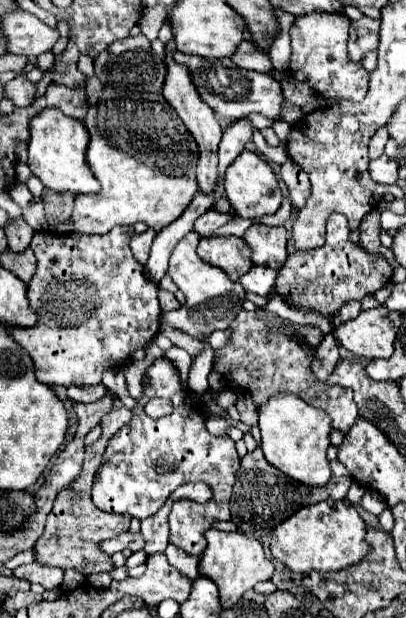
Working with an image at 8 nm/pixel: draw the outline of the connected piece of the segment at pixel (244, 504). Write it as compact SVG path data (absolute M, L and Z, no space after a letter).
M256 447L256 451L248 453L242 459L240 475L236 479L234 493L232 493L232 499L230 499L232 521L236 523L236 527L242 533L246 533L250 537L260 537L262 533L272 531L278 523L282 523L284 519L288 519L292 513L296 513L298 509L306 507L306 505L326 501L328 497L334 499L334 501L344 499L350 485L352 485L352 477L348 473L348 469L344 469L344 465L340 465L340 461L332 461L330 481L322 487L308 489L306 485L300 485L298 481L292 481L288 475L280 473L280 469L276 469L274 465L268 465L268 461L264 461L262 449Z

